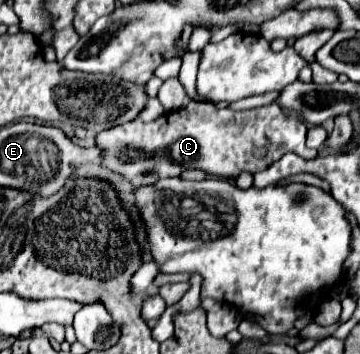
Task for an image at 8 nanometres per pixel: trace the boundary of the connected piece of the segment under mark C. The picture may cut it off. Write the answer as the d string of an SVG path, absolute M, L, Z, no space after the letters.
M191 101L187 109L165 113L151 123L135 119L123 127L101 131L95 139L103 147L103 165L129 181L147 171L153 171L157 177L177 177L185 169L201 169L219 179L237 179L245 171L257 173L267 169L285 153L315 159L317 151L305 147L305 135L305 123L277 103L233 111L215 103Z

